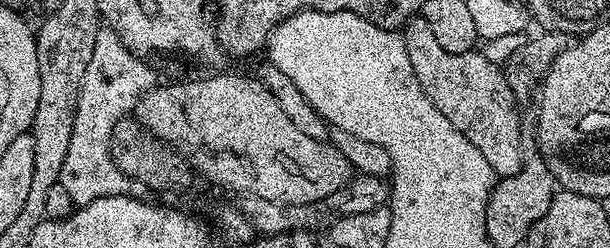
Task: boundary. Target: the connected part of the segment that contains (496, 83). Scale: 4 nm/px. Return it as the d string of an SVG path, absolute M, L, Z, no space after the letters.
M413 17L404 24L402 28L406 53L410 57L410 65L414 65L414 77L422 85L426 97L458 129L470 142L476 146L478 151L490 161L492 170L497 176L513 175L522 170L520 163L520 115L516 112L517 96L512 93L512 86L508 78L504 76L503 70L497 64L486 61L486 57L476 49L466 53L446 53L442 45L438 45L430 25L422 17Z

